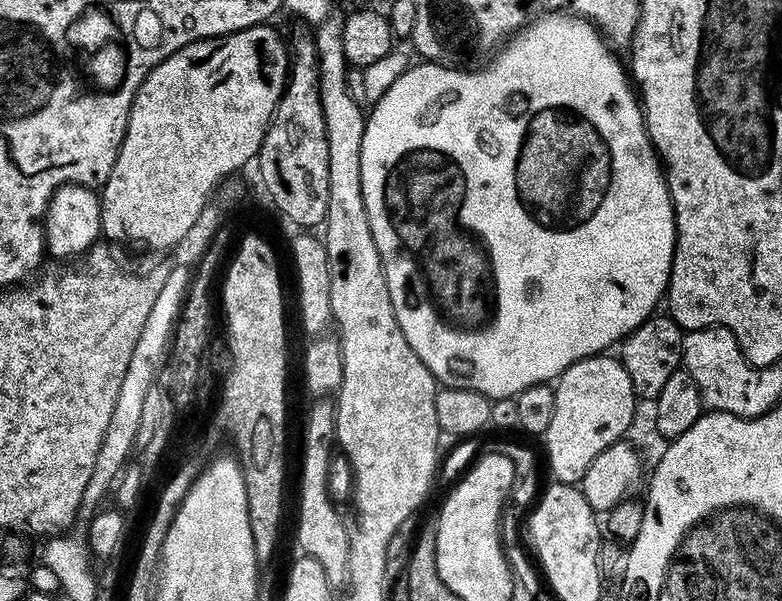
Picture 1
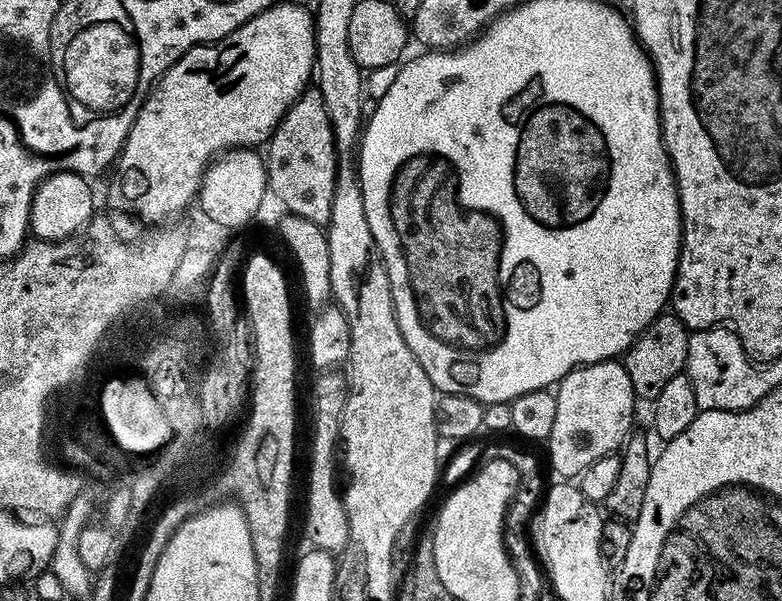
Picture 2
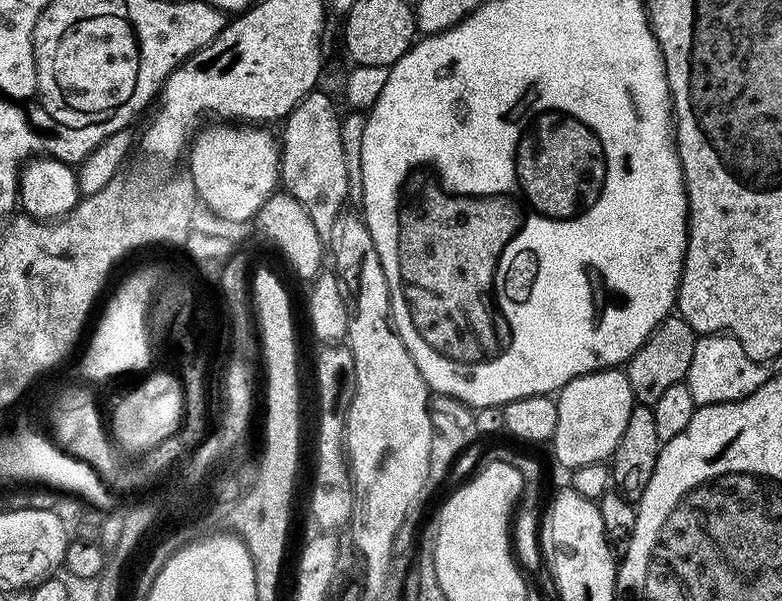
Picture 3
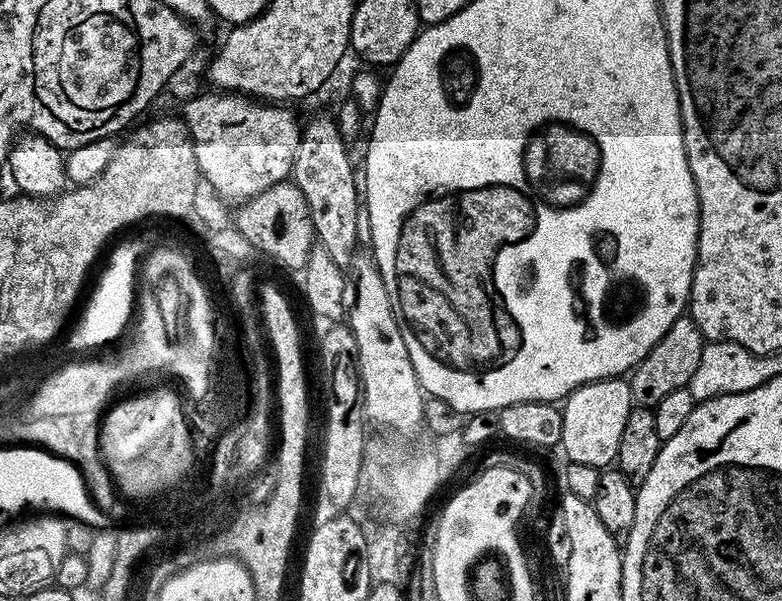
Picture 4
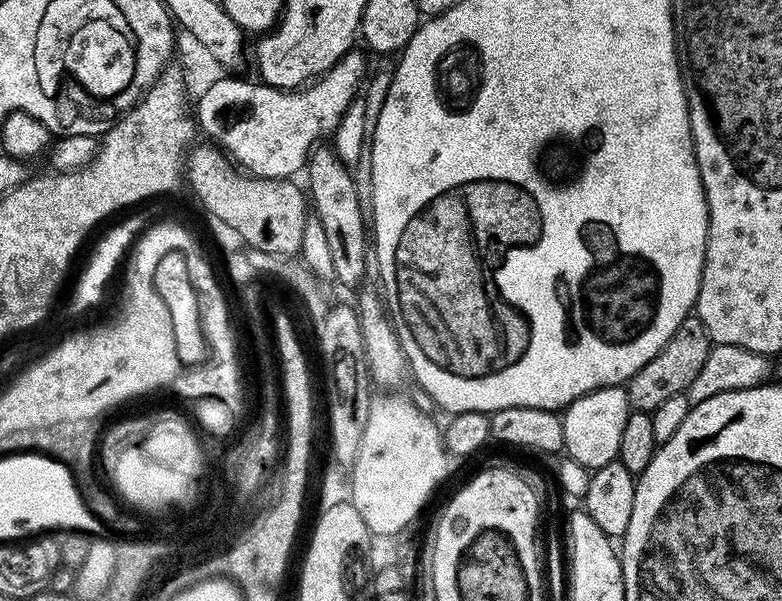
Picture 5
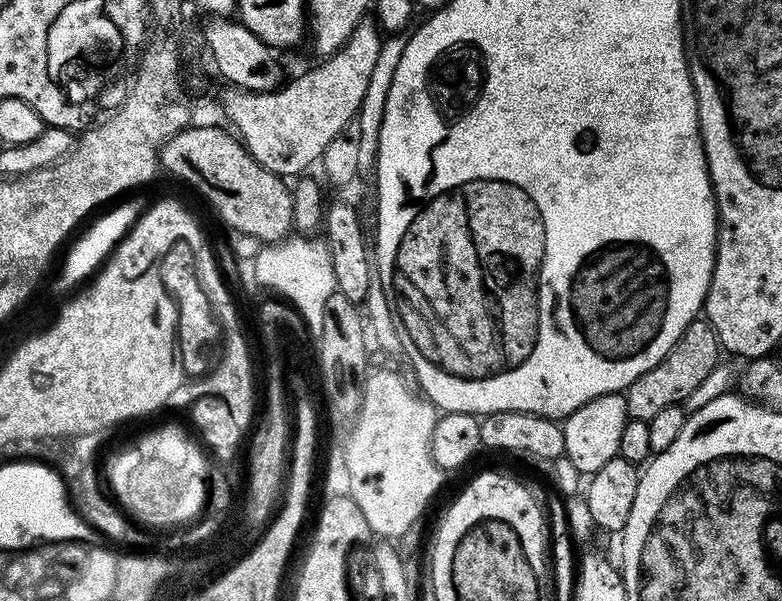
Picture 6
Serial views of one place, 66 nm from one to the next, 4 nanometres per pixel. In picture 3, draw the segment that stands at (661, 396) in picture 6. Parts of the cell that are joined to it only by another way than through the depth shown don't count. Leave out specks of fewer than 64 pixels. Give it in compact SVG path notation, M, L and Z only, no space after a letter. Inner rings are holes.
M679 314L670 315L656 325L650 338L646 338L646 342L628 359L626 365L632 399L636 404L654 405L669 386L687 381L697 337L696 331Z

